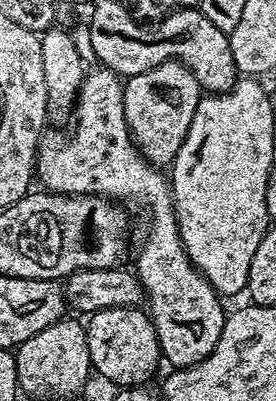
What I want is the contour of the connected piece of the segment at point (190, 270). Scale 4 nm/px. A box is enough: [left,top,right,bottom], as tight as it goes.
[34,66,226,369]

